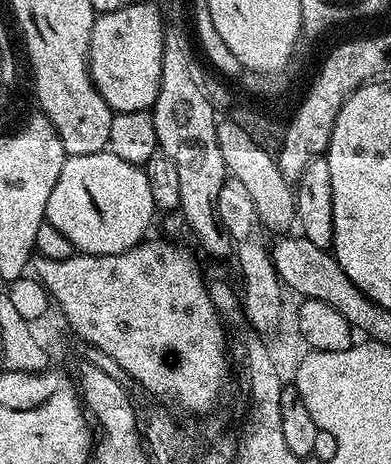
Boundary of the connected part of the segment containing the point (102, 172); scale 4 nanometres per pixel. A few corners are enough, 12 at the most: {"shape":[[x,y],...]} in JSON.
{"shape":[[66,156],[46,222],[78,254],[146,240],[155,210],[140,165]]}

